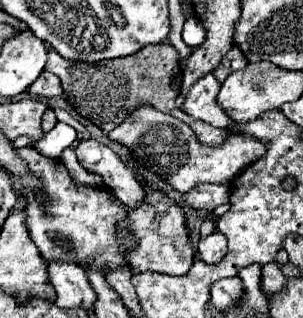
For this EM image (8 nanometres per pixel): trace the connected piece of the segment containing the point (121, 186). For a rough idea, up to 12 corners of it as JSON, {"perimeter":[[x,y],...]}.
{"perimeter":[[82,140],[80,166],[104,178],[116,198],[142,206],[146,190],[104,144]]}

